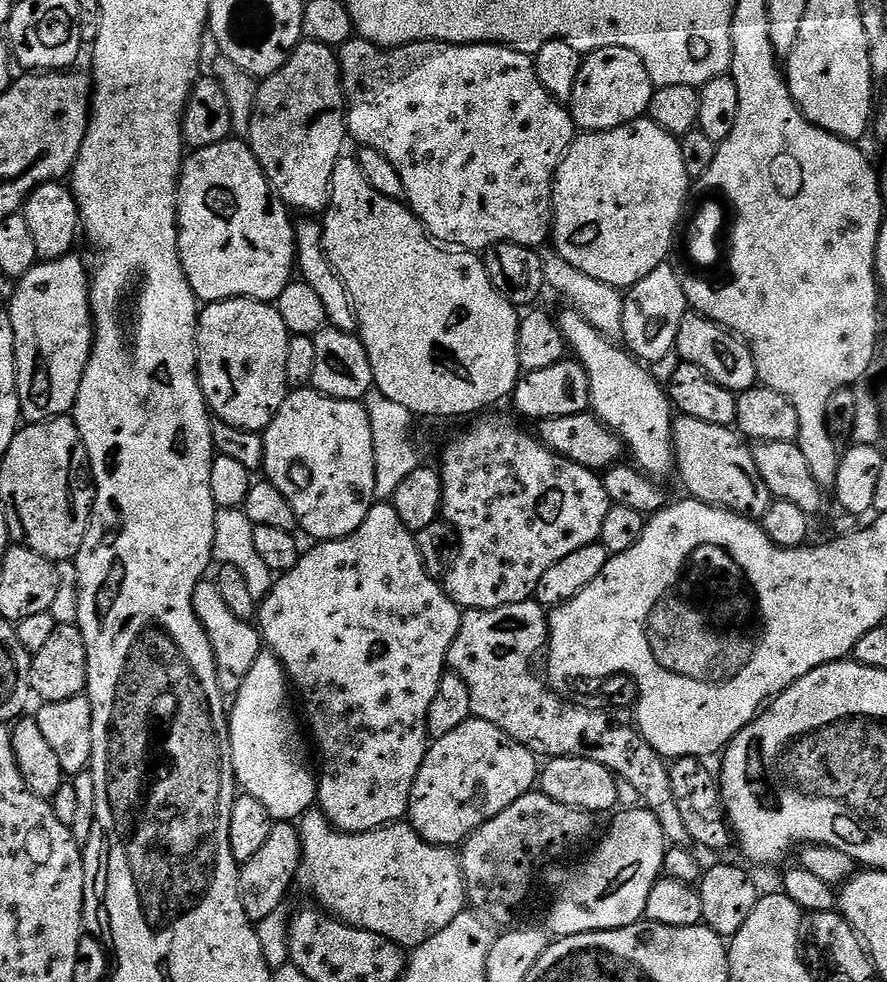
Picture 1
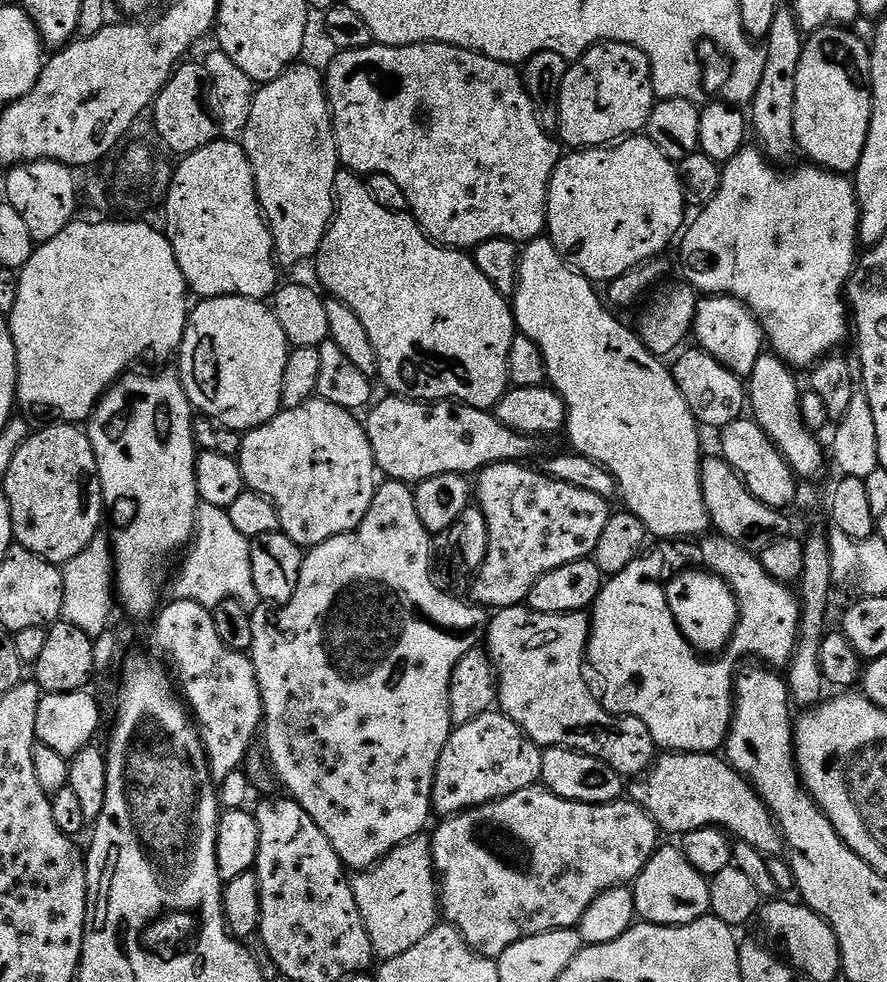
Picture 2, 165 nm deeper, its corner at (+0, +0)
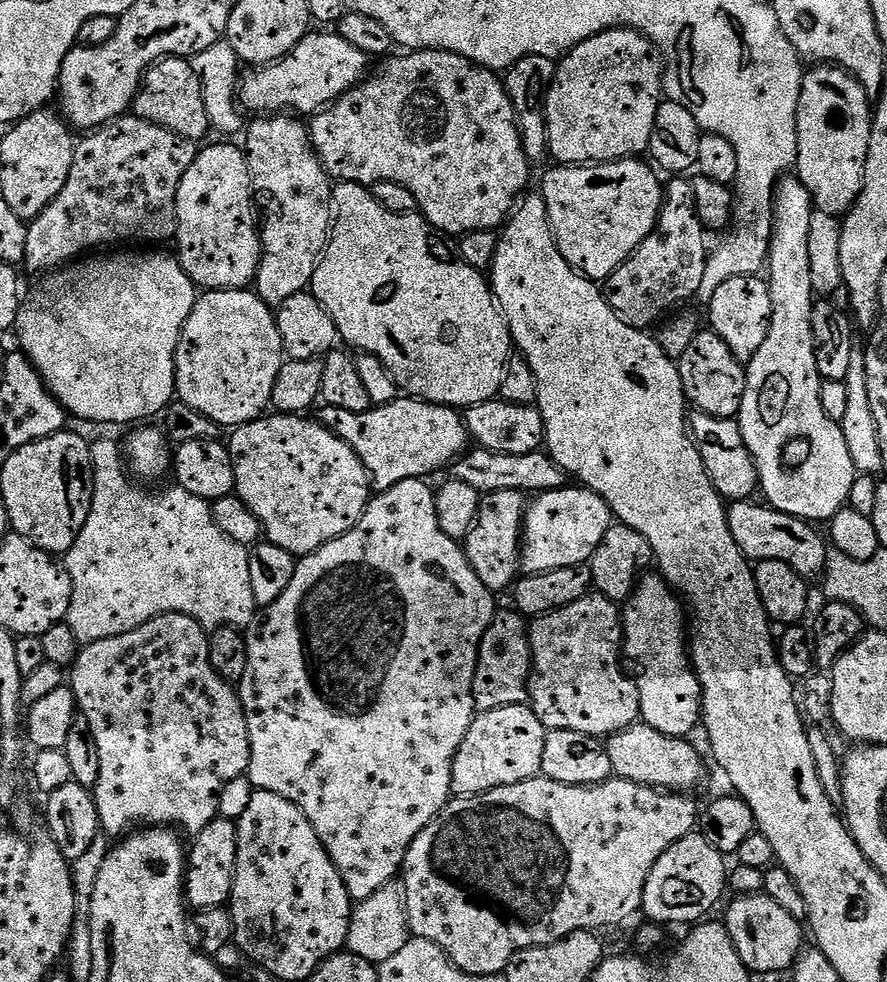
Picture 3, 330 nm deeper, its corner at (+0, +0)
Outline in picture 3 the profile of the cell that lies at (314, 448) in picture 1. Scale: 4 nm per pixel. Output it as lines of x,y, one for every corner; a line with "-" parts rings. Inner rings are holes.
265,414
260,419
250,422
249,424
241,424
239,428
231,433
230,438
227,437
226,443
228,453
234,462
234,478
236,479
235,495
242,498
242,502
246,502
246,506
250,506
250,510
254,510
254,518
258,518
258,522
264,528
264,536
267,543
274,546
282,546
282,550
286,550
291,556
303,558
309,556
312,552
317,552
322,546
326,546
332,540
337,540
342,534
346,534
355,524
362,518
362,514
366,510
370,499
370,481
368,471
362,466
362,462
358,458
358,454
354,454
354,450
350,450
350,446
346,446
346,442
342,442
342,438
338,438
329,428
325,428
323,424
315,419
304,420
303,415
286,416
283,414

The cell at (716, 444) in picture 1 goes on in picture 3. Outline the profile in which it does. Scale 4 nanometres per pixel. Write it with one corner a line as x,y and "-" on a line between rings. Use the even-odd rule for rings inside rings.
736,502
728,508
728,525
730,534
734,534
734,542
738,542
738,550
748,557
749,561
773,560
786,562
798,574
805,578
819,577
826,566
829,545
815,532
813,525
806,520
799,520
785,512
757,502

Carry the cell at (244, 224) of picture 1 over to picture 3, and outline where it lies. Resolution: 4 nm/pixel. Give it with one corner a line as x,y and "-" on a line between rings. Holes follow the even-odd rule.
220,142
209,148
201,147
197,151
190,170
178,186
176,199
176,238
175,251
180,264
186,270
193,284
204,290
227,290
230,288
247,289
255,281
256,271
260,265
260,234
258,216
254,211
254,193
252,175
248,169
248,157
243,147
235,148
235,143

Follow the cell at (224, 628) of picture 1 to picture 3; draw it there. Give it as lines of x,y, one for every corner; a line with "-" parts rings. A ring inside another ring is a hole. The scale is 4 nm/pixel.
166,614
138,626
138,630
130,630
130,634
118,634
118,638
102,638
102,642
81,647
78,658
70,669
70,687
79,715
84,716
86,722
90,722
90,730
94,730
94,738
98,742
98,782
94,795
103,835
120,838
131,833
137,826
167,826
189,834
206,830
206,826
210,826
210,822
220,816
222,790
226,790
226,786
234,782
234,778
247,773
250,762
250,734
246,730
244,707
239,691
229,681
223,680
218,670
214,670
210,662
208,637
209,633
194,618
186,614

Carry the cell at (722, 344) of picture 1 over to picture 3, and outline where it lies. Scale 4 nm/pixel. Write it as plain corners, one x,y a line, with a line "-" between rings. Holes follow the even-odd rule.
743,276
742,278
730,278
730,282
722,282
722,286
714,290
714,298
710,298
710,302
706,305
706,312
708,312
709,322
712,323
709,324
711,331
716,332
718,338
726,342
726,346
730,346
730,354
734,354
734,358
742,362
752,360
754,354
758,354
758,349
762,347
762,342
766,342
770,330
772,303
767,279
760,276

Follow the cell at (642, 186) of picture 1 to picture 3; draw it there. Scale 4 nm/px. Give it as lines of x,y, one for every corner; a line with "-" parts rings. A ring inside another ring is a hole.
629,158
608,164
547,169
542,195
548,221
562,258
575,272
597,282
607,281
654,230
664,206
665,185
655,176
653,165
644,162

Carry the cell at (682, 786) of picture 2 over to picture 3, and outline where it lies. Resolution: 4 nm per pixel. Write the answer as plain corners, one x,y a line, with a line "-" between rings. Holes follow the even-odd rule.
637,722
626,730
607,737
606,747
612,771
619,779
664,792
692,794
704,780
704,760
692,742
688,738
667,736
649,724

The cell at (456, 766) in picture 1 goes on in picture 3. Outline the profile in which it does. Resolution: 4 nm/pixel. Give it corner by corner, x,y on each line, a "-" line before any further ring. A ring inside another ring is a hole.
528,704
502,706
473,716
470,730
466,730
466,738
462,738
462,746
458,746
452,763
453,797
480,796
495,788
533,780
541,775
545,746
544,723

